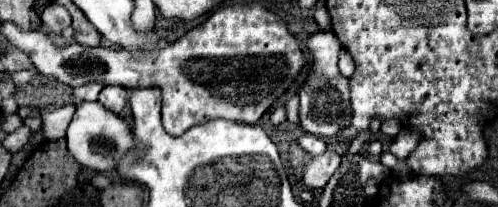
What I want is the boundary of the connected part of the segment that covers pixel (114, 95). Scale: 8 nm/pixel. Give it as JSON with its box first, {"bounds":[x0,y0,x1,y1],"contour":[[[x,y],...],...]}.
{"bounds":[99,86,129,114],"contour":[[[105,86],[99,94],[99,102],[107,110],[111,110],[115,114],[121,114],[123,108],[127,106],[127,96],[129,96],[129,90],[123,88],[123,86]]]}

